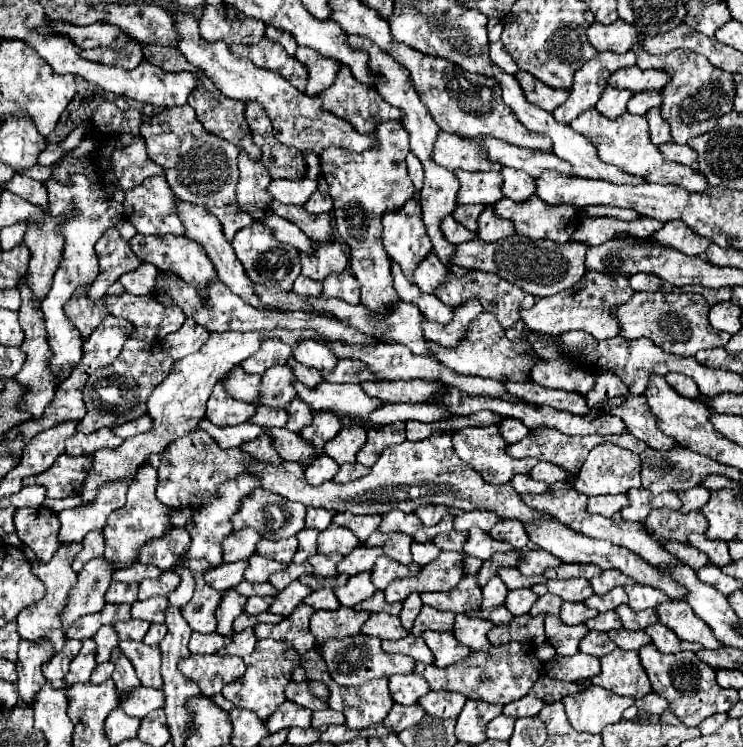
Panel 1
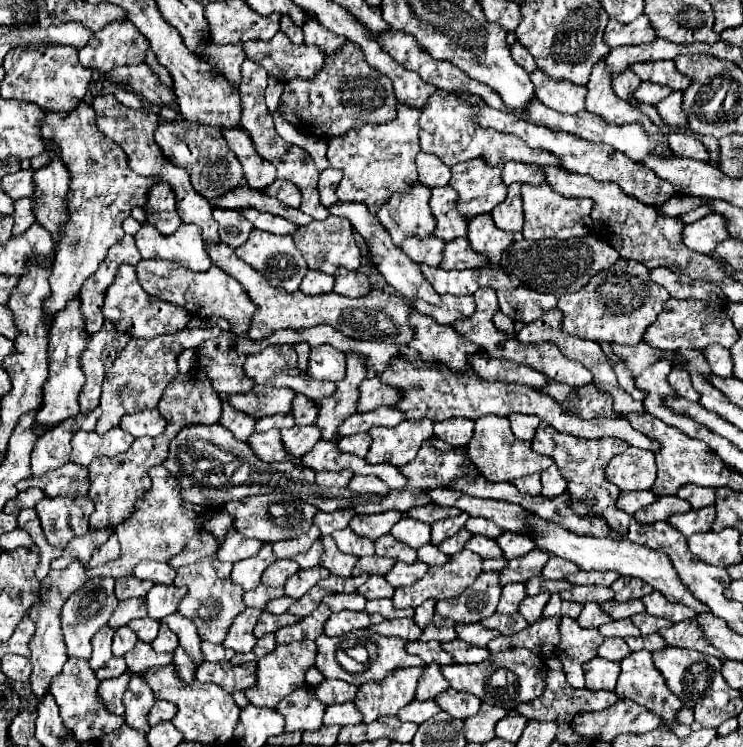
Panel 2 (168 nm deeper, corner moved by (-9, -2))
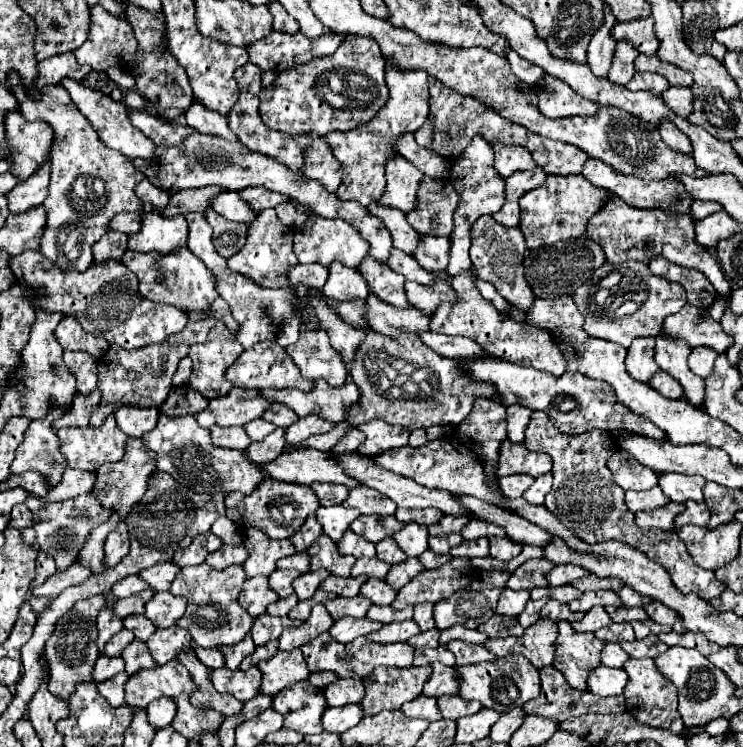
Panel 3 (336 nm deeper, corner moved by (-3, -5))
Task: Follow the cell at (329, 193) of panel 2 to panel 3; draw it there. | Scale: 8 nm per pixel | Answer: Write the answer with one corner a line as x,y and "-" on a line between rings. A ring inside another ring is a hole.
311,132
309,136
313,138
313,142
309,148
303,150
303,170
305,170
303,174
313,180
319,180
329,192
337,192
343,178
343,168
333,156
325,138

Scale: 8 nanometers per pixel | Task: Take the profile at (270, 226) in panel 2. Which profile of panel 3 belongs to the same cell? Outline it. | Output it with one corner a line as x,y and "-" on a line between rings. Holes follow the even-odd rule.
233,192
217,194
215,198
211,198
209,208
215,210
217,214
221,214
223,218
231,220
231,222
245,222
245,224
249,224
257,216
257,214
249,214
249,206
245,206
245,202
241,202
239,194
233,194

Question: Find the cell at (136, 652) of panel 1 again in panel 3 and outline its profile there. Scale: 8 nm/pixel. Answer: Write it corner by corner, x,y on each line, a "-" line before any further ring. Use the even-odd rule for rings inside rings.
137,638
121,652
121,658
125,660
125,672
127,674
133,674
133,672
143,670
143,668
155,668
157,666
153,662
151,654
149,654
147,644
141,642
141,640
137,640

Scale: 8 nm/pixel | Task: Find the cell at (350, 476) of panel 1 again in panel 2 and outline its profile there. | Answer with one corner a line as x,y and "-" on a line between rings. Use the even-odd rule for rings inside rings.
355,475
351,479
351,483
349,483
349,489
363,491
363,493
379,493
379,495
387,493
387,485
381,479
373,477
373,475
371,477
367,477
367,475

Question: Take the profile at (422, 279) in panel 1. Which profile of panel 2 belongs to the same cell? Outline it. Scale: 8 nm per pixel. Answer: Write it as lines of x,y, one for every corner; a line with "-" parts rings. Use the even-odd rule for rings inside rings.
431,237
431,239
405,239
401,249
415,263
425,263
429,267
441,267
443,247
445,247
443,239

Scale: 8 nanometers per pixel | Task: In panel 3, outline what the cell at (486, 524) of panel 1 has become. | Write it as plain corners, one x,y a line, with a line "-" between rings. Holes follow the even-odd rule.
473,518
473,520
463,528
461,536
463,536
465,540
473,540
473,538
481,538
481,536
491,538
491,536
507,536
507,534
505,534
505,530
503,530
501,526
493,526
493,524
489,524
489,522
483,522
483,520

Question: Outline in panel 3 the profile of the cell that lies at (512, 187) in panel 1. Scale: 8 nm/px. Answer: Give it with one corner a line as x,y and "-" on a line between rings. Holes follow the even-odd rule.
491,142
491,146
495,152
495,168
503,178
517,170
533,170
533,166
537,166
525,146
511,146
505,142

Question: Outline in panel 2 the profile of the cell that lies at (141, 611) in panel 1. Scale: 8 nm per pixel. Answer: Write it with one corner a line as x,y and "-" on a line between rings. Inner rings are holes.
175,611
175,613
167,615
167,617
163,617
161,623
165,623
165,625
179,637
179,645
181,645
185,651
189,651
189,655
191,655
197,663
203,661
201,649
199,649
199,647
201,647
201,639
199,639
199,635
197,635
197,631
195,631
195,623
191,623
191,619
187,619
187,617
179,615
179,611

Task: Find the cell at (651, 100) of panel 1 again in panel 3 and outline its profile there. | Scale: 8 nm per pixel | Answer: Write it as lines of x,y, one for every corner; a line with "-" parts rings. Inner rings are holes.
635,72
631,82
627,84
627,88
633,90
633,92
647,90
651,94
661,96
669,88
669,82
661,74
657,74
657,72

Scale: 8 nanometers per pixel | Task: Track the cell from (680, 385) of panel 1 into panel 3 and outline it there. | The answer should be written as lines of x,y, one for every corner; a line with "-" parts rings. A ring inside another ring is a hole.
657,370
651,380
649,380
649,386
655,388
659,394
667,396
667,398
673,398
673,400
679,400
683,396
683,386
669,374
665,374
663,370

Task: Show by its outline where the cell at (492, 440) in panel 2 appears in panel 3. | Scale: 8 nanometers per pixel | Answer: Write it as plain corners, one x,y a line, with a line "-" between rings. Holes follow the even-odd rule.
505,440
499,450
499,470
497,478
509,474
529,474
533,478
551,472
553,460
543,452
531,452
525,444
513,444

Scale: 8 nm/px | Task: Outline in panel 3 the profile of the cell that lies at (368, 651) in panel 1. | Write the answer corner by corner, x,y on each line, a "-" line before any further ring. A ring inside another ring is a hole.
329,632
319,634
317,638
309,640
305,646
301,646
301,652
307,660
307,666
311,672
319,672
319,670
333,670
339,674
339,678
357,678
363,680
367,678
375,666
399,666
399,668
407,668
413,664
413,648
409,644
377,644
367,640
365,636
355,638
349,644
341,644
335,638
329,636

